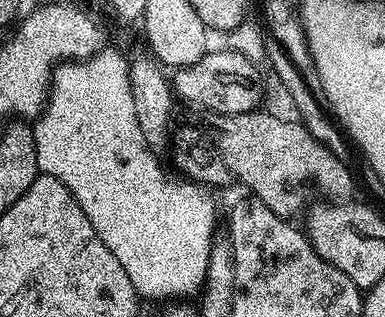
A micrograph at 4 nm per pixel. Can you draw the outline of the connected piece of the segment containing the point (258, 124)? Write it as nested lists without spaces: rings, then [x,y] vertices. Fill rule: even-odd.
[[[264,110],[229,115],[210,111],[203,116],[210,142],[220,150],[235,182],[245,183],[255,198],[274,209],[276,215],[285,217],[292,217],[295,211],[303,212],[309,202],[308,195],[315,191],[321,191],[324,197],[347,196],[344,194],[352,187],[349,164],[334,157],[299,121],[291,119],[291,123]]]

